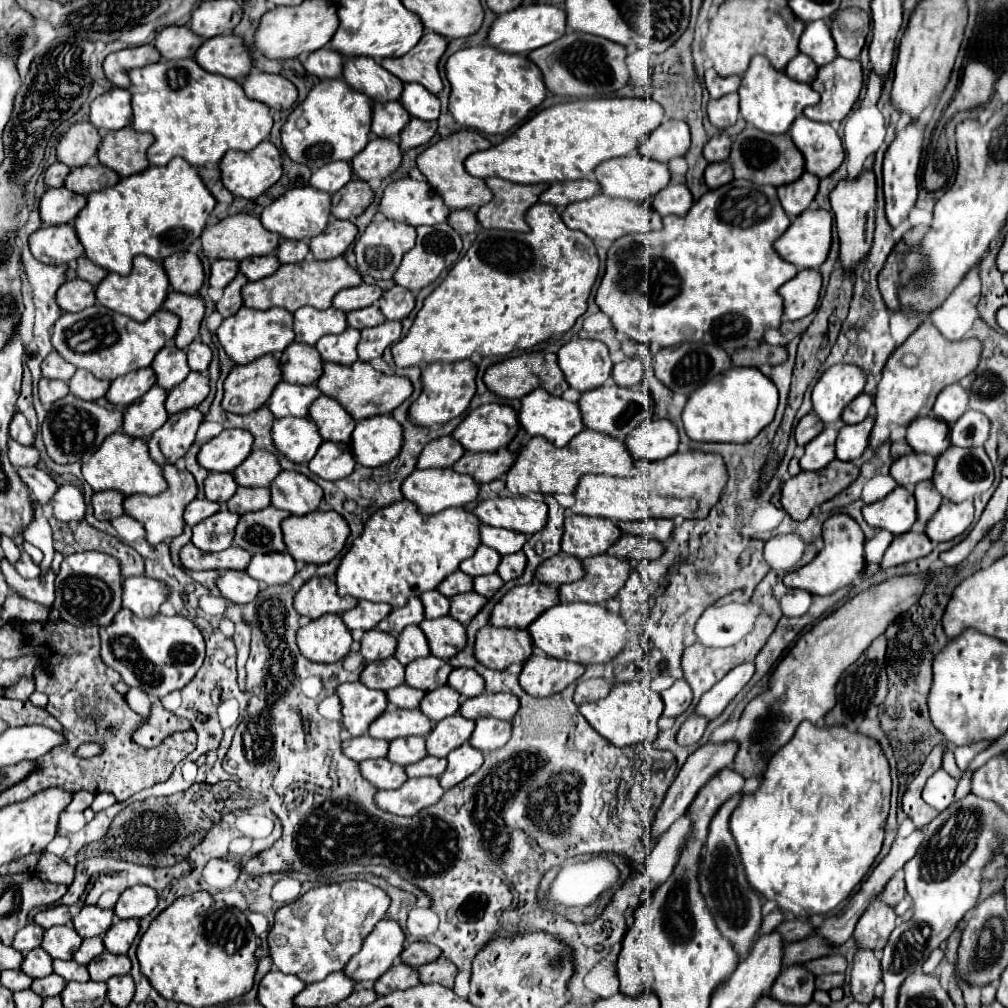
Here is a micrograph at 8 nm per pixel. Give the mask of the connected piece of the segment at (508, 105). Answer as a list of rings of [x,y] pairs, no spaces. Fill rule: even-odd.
[[[476,45],[456,51],[446,61],[446,77],[450,81],[450,113],[466,127],[480,133],[506,133],[520,125],[532,109],[536,109],[546,93],[542,73],[526,59],[526,55],[508,55],[490,45]]]

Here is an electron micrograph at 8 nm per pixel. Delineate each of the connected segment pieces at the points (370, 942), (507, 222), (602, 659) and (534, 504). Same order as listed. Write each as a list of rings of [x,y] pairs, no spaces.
[[[382,919],[362,943],[362,949],[346,963],[344,973],[354,983],[380,979],[404,949],[404,931],[396,921]]]
[[[500,177],[486,179],[486,185],[494,193],[492,201],[478,209],[478,221],[484,229],[528,231],[524,213],[538,201],[540,193],[548,185],[518,185]]]
[[[558,603],[544,611],[534,623],[530,623],[528,633],[534,647],[542,649],[548,657],[574,661],[574,663],[606,663],[622,651],[628,641],[628,627],[620,615],[610,613],[602,605],[590,603]]]
[[[496,497],[486,499],[472,511],[480,523],[492,527],[506,527],[524,535],[534,535],[544,529],[548,521],[548,507],[544,501],[530,497]]]

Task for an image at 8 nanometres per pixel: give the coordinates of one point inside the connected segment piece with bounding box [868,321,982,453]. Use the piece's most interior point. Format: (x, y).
(904, 393)

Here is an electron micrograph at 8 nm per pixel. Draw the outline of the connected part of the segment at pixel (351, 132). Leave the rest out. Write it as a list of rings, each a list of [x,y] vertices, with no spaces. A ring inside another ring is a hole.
[[[324,79],[316,83],[308,97],[288,115],[282,125],[282,147],[292,161],[312,171],[338,159],[350,161],[370,139],[370,117],[372,101],[366,95],[350,89],[342,79]]]

